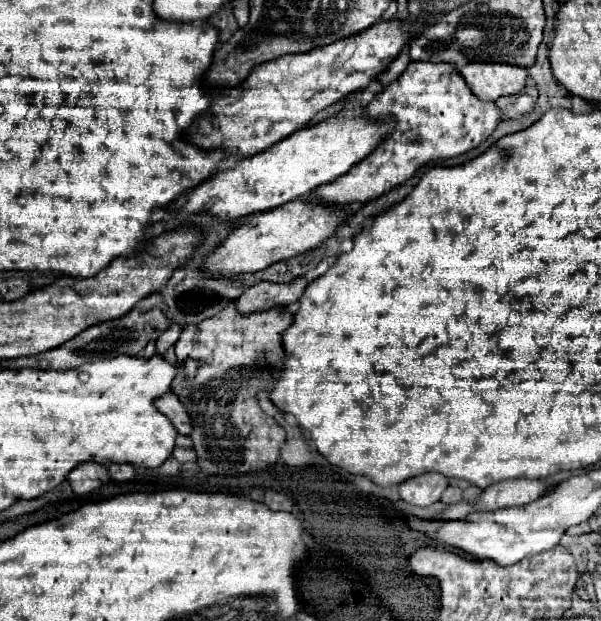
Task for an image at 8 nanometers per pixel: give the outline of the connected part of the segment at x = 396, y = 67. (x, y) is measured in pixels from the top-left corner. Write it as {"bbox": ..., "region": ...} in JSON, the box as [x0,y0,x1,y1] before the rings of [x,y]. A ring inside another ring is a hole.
{"bbox":[380,52,410,84],"region":[[[402,52],[398,60],[390,62],[390,66],[388,66],[388,68],[386,68],[386,72],[380,76],[380,80],[382,80],[384,84],[388,84],[388,82],[396,80],[396,78],[402,74],[402,70],[408,66],[408,62],[410,62],[410,56],[408,56],[406,52]]]}

